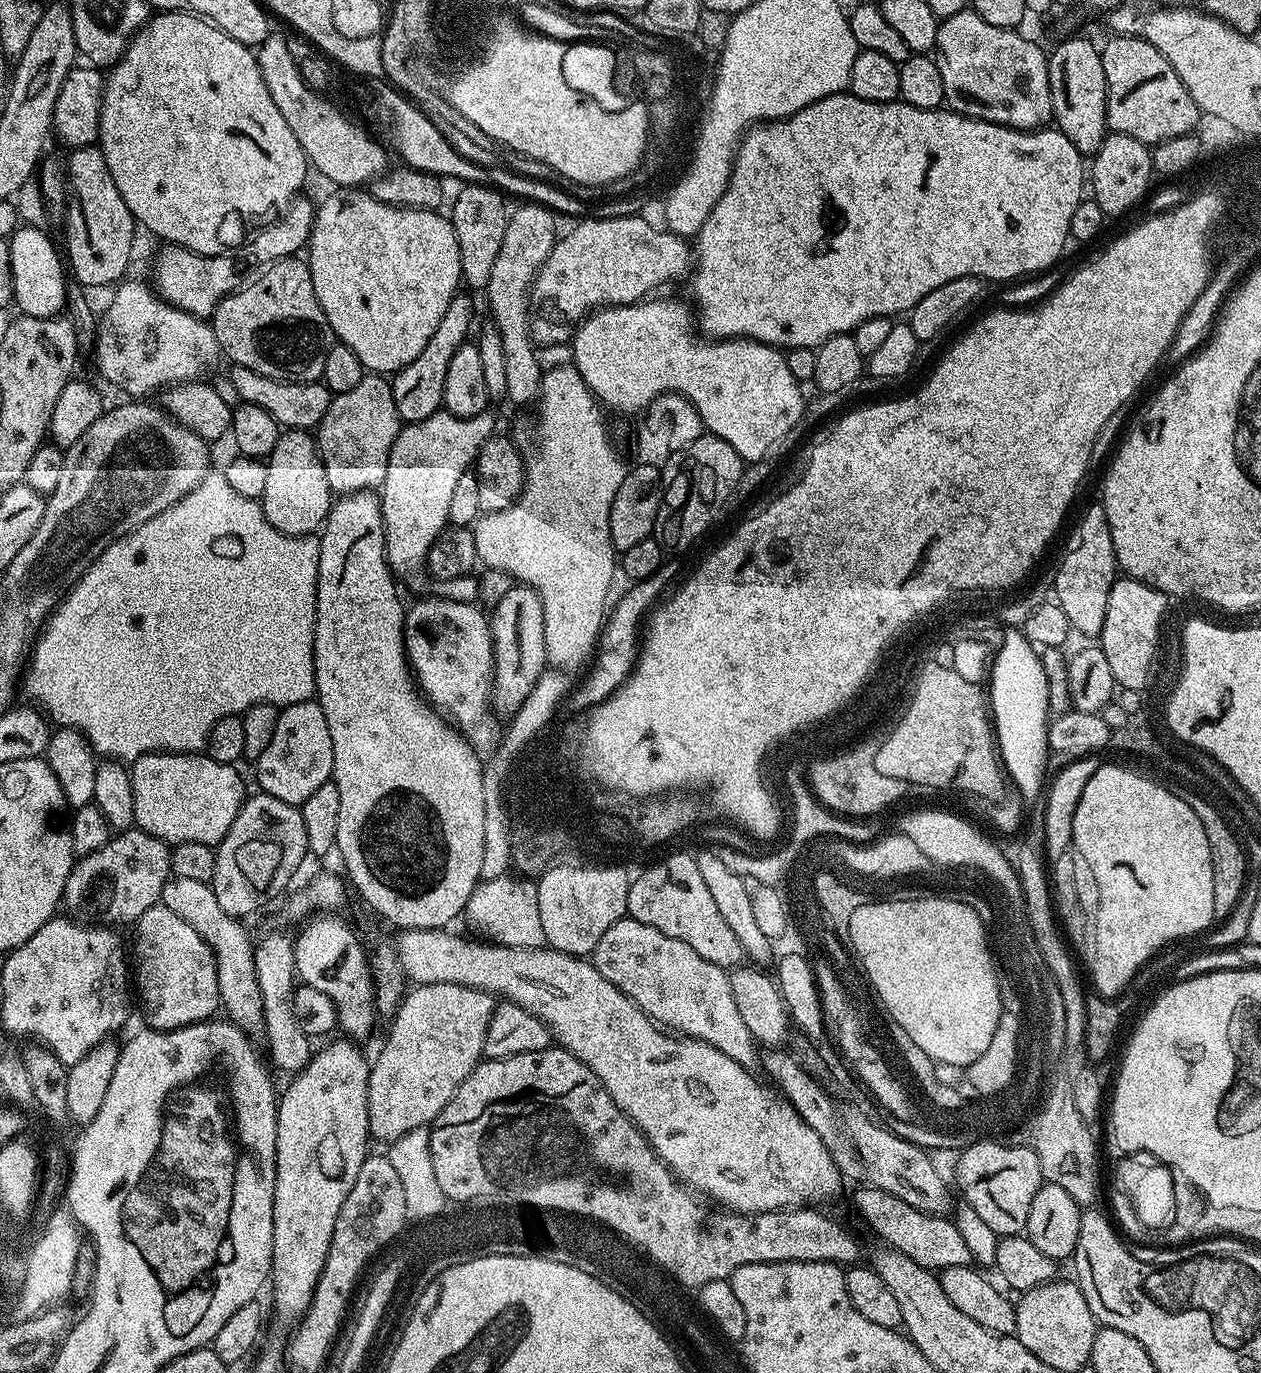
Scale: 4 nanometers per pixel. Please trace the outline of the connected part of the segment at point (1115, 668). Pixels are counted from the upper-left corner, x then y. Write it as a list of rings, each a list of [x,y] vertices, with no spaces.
[[[1118,578],[1112,584],[1110,599],[1106,602],[1106,622],[1098,637],[1098,647],[1106,654],[1110,670],[1121,689],[1144,690],[1148,684],[1148,671],[1156,656],[1156,643],[1160,640],[1160,623],[1170,603],[1169,597],[1149,584],[1131,578]]]

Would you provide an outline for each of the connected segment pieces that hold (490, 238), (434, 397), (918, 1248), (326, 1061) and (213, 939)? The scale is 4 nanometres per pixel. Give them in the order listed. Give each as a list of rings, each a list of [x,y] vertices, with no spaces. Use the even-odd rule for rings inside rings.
[[[465,183],[464,188],[456,196],[452,204],[450,219],[452,229],[458,238],[460,247],[460,274],[465,285],[472,288],[487,289],[490,282],[490,270],[498,258],[498,250],[502,247],[502,238],[506,235],[509,213],[504,212],[505,197],[494,188],[485,184]]]
[[[457,294],[446,306],[446,314],[442,314],[442,322],[438,322],[438,330],[426,342],[426,350],[414,358],[401,372],[391,377],[394,406],[398,410],[404,424],[422,422],[430,418],[430,414],[441,411],[446,390],[446,370],[450,370],[450,362],[454,362],[454,354],[469,339],[468,331],[472,328],[472,300],[464,294]]]
[[[857,1187],[856,1208],[864,1215],[864,1220],[885,1240],[891,1251],[901,1252],[918,1266],[943,1270],[950,1266],[971,1265],[973,1263],[970,1254],[970,1246],[966,1246],[966,1238],[958,1230],[958,1226],[947,1215],[931,1216],[928,1212],[918,1210],[902,1198],[894,1198],[886,1190]]]
[[[339,1038],[317,1051],[303,1071],[295,1073],[288,1089],[281,1091],[276,1106],[276,1181],[274,1182],[274,1246],[272,1247],[272,1304],[280,1316],[299,1318],[308,1311],[318,1286],[318,1278],[326,1266],[326,1254],[334,1238],[334,1222],[338,1210],[346,1202],[346,1194],[362,1170],[362,1162],[370,1155],[368,1131],[369,1061],[360,1053],[361,1045]]]
[[[172,876],[167,882],[160,895],[160,903],[164,907],[174,910],[182,922],[186,922],[207,942],[216,957],[216,973],[218,974],[218,994],[220,995],[220,1008],[223,1015],[231,1023],[236,1024],[247,1036],[259,1037],[264,1031],[264,1006],[262,1004],[262,990],[258,986],[258,974],[254,970],[254,947],[253,937],[248,937],[248,932],[243,928],[241,921],[237,917],[226,914],[222,906],[218,903],[218,898],[214,894],[211,883],[191,881],[190,878],[178,878]]]

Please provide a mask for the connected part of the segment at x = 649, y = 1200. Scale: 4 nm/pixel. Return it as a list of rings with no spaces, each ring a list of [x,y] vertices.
[[[559,1046],[514,1054],[505,1060],[481,1059],[462,1086],[458,1086],[454,1098],[432,1121],[430,1158],[434,1158],[438,1186],[442,1186],[442,1194],[449,1201],[456,1196],[496,1192],[496,1196],[516,1196],[516,1206],[522,1200],[536,1200],[534,1208],[571,1212],[574,1216],[587,1216],[593,1222],[604,1216],[616,1216],[607,1227],[659,1264],[685,1289],[699,1290],[706,1282],[728,1280],[738,1266],[754,1262],[830,1262],[841,1266],[857,1263],[855,1238],[819,1207],[755,1214],[731,1210],[707,1212],[660,1161],[642,1129],[610,1098],[594,1070]]]

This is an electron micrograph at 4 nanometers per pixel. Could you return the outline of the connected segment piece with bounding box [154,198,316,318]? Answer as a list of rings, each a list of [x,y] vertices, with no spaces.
[[[304,199],[293,200],[288,205],[287,212],[273,220],[263,230],[257,231],[260,233],[243,245],[245,253],[237,251],[235,254],[223,256],[200,256],[197,252],[185,248],[161,247],[164,249],[156,260],[155,291],[165,303],[172,304],[180,311],[201,318],[211,317],[213,310],[222,302],[222,298],[245,287],[244,271],[247,270],[248,264],[253,264],[256,270],[263,270],[277,264],[279,260],[295,257],[299,253],[296,251],[300,247],[301,251],[307,245],[309,238],[312,237],[312,224],[316,221],[316,208],[310,201]]]

